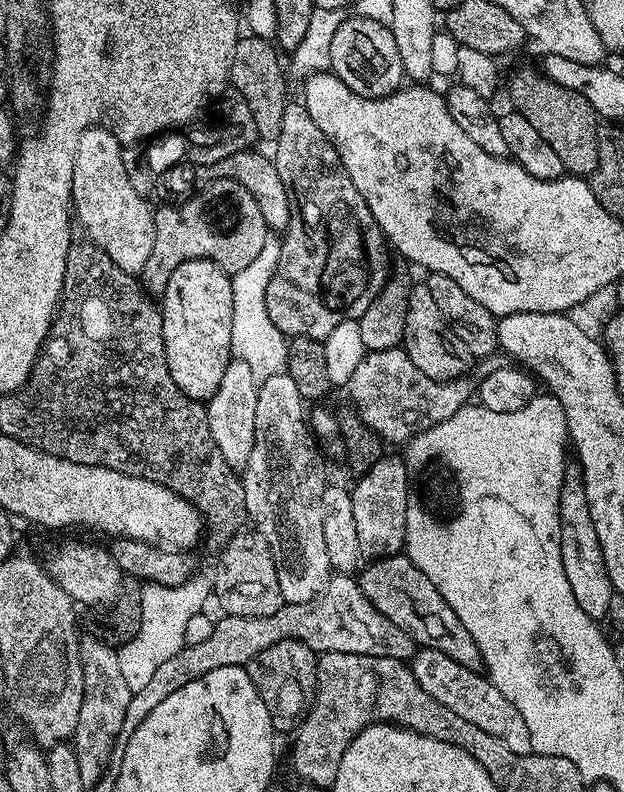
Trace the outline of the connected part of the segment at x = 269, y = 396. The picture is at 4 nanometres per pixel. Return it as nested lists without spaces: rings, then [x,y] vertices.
[[[287,371],[263,377],[256,393],[254,450],[250,450],[250,462],[242,469],[248,520],[255,531],[263,534],[274,554],[284,602],[305,604],[317,596],[334,575],[322,534],[324,460],[309,428],[306,401],[298,394],[298,386]]]

